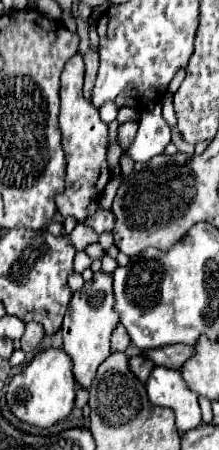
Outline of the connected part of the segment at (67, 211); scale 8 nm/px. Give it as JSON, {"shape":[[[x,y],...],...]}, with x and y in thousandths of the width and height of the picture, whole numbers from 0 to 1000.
{"shape":[[[347,118],[311,131],[283,158],[283,193],[274,193],[274,291],[283,291],[283,331],[301,340],[301,416],[283,433],[265,433],[265,469],[283,482],[347,482],[356,491],[393,487],[393,456],[420,442],[457,442],[466,424],[502,398],[502,380],[484,367],[484,327],[493,327],[493,278],[466,273],[447,242],[374,220],[374,184],[384,184],[384,136],[374,122]]]}

